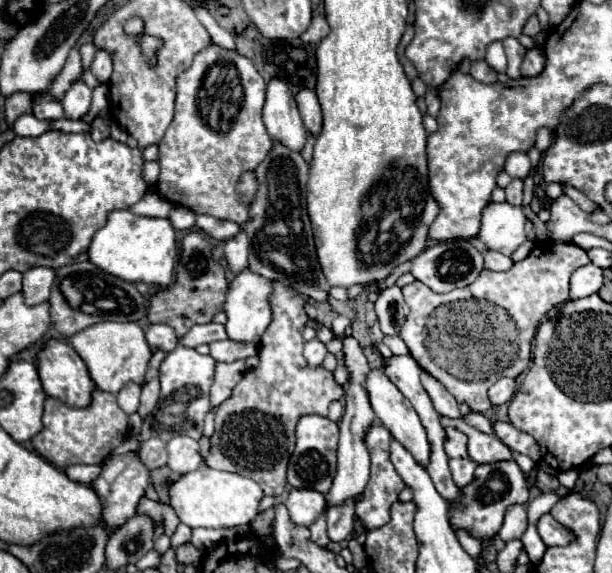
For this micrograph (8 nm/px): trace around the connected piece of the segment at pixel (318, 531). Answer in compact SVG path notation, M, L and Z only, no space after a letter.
M321 514L319 520L313 526L309 526L309 530L311 530L311 542L319 544L321 548L329 546L329 538L325 534L325 514Z

